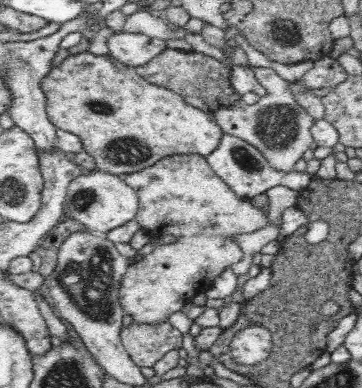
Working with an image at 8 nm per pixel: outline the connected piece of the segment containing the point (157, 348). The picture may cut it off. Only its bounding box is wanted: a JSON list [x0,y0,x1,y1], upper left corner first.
[121,322,182,367]

